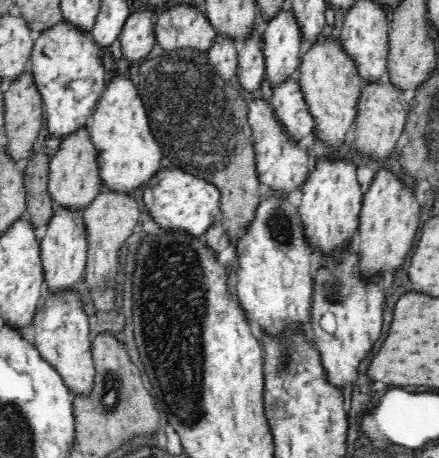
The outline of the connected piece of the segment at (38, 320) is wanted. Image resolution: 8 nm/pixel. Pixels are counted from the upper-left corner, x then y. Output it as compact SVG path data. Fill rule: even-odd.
M71 290L66 294L49 296L41 301L35 319L31 321L35 329L35 347L46 363L63 378L65 386L74 396L88 396L94 386L96 374L91 351L91 333L88 317L83 312L79 293Z

